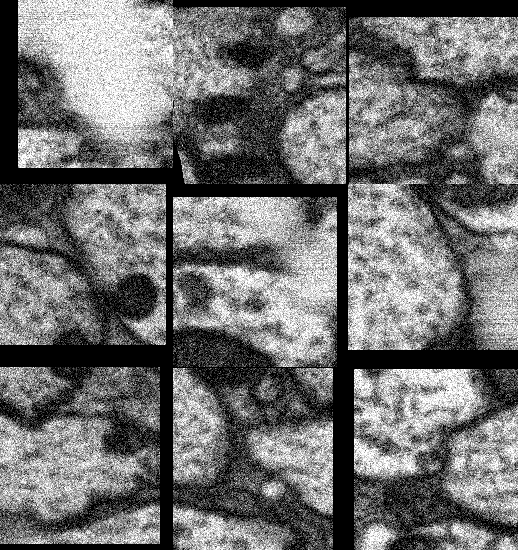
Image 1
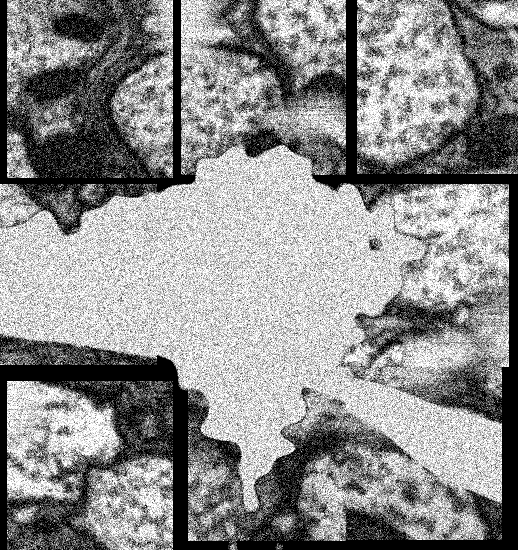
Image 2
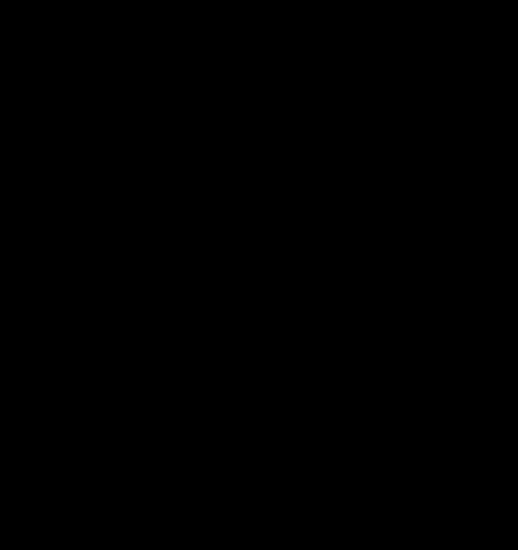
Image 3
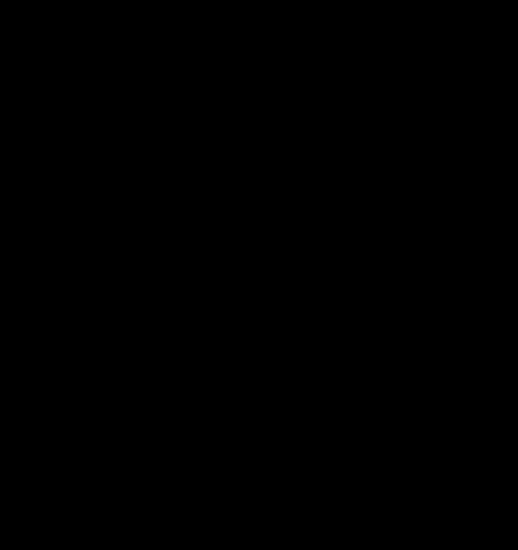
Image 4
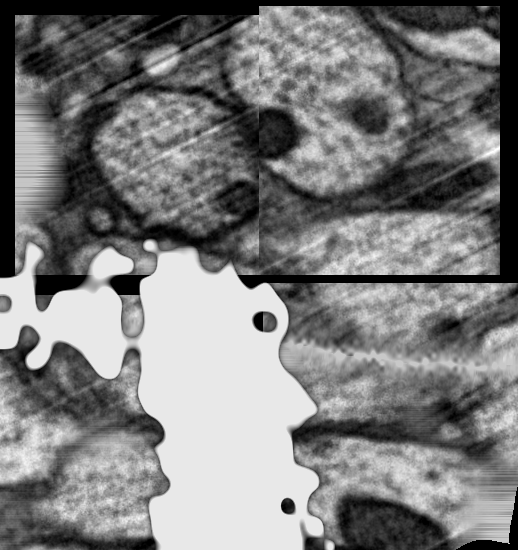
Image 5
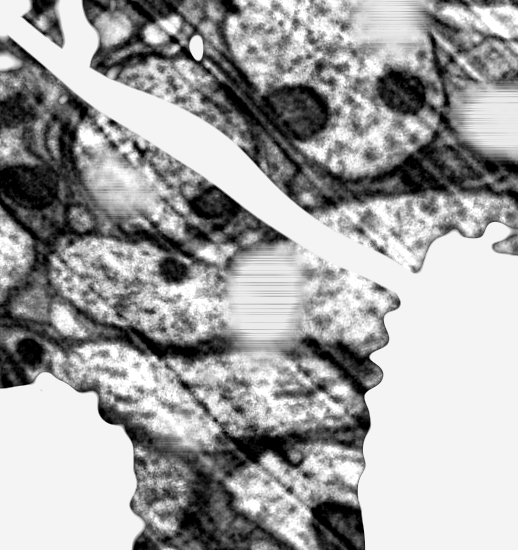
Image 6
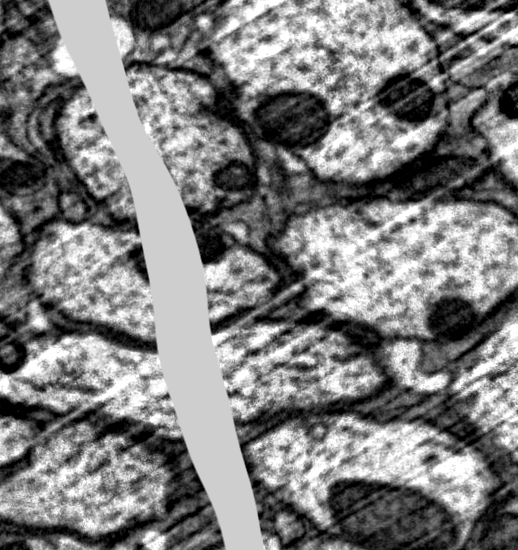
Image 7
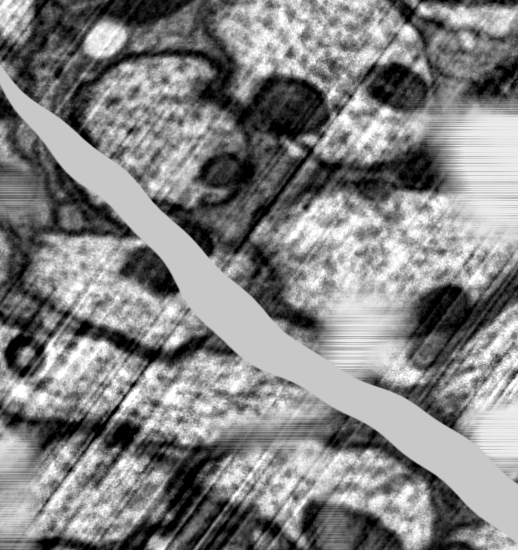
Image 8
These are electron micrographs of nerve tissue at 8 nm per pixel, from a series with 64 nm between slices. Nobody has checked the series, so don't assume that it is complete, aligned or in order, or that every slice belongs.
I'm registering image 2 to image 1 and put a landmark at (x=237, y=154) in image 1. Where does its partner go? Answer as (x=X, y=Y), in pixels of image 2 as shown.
(x=74, y=132)

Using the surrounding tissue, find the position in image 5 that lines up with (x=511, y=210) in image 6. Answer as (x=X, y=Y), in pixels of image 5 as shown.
(x=476, y=229)

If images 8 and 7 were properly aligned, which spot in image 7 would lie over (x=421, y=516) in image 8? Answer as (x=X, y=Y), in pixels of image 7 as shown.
(x=468, y=486)

